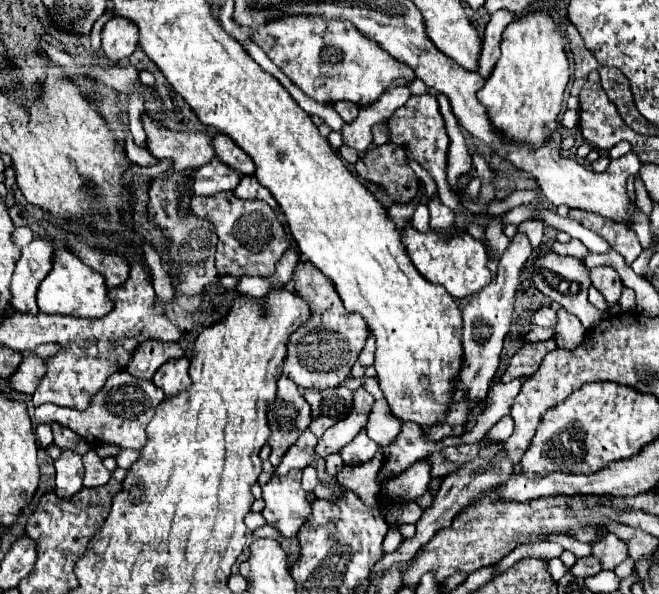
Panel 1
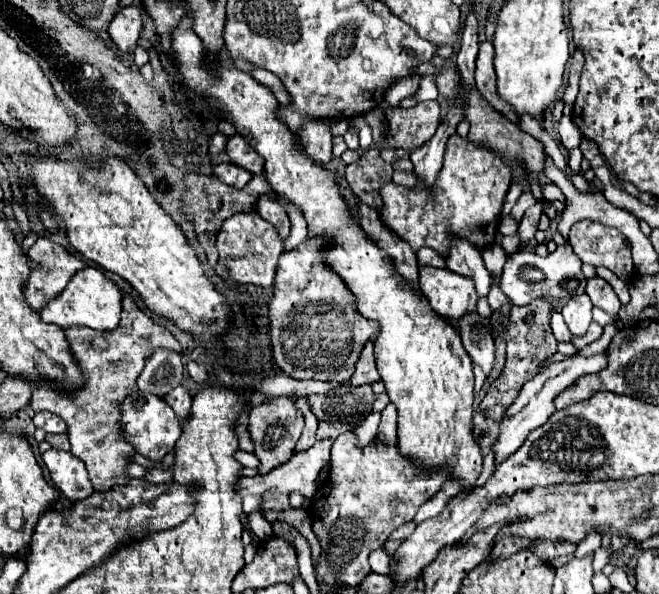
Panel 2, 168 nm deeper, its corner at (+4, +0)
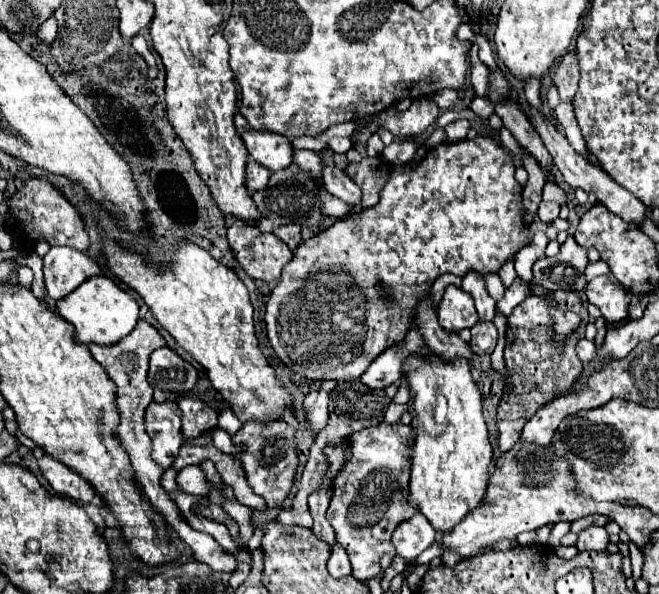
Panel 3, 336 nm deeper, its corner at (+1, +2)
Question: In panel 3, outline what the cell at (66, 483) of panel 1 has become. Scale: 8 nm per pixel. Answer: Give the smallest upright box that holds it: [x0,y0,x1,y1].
[39,454,97,502]

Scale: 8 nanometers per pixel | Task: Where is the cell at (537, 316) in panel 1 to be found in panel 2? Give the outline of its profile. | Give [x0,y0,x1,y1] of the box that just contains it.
[550,312,572,342]

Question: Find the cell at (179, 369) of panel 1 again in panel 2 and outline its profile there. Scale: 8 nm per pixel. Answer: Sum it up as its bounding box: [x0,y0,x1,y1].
[166,386,192,422]

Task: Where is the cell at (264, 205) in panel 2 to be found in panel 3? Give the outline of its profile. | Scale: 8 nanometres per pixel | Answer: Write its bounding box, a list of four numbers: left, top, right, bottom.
[275,224,301,250]

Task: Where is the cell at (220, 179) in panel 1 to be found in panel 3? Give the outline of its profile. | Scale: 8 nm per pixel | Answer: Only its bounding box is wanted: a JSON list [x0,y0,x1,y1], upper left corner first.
[245,162,269,192]

